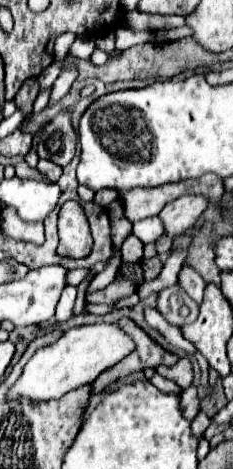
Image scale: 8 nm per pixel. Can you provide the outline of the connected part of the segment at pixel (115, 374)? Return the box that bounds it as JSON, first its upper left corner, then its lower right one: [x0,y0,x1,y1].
[91,317,179,395]

